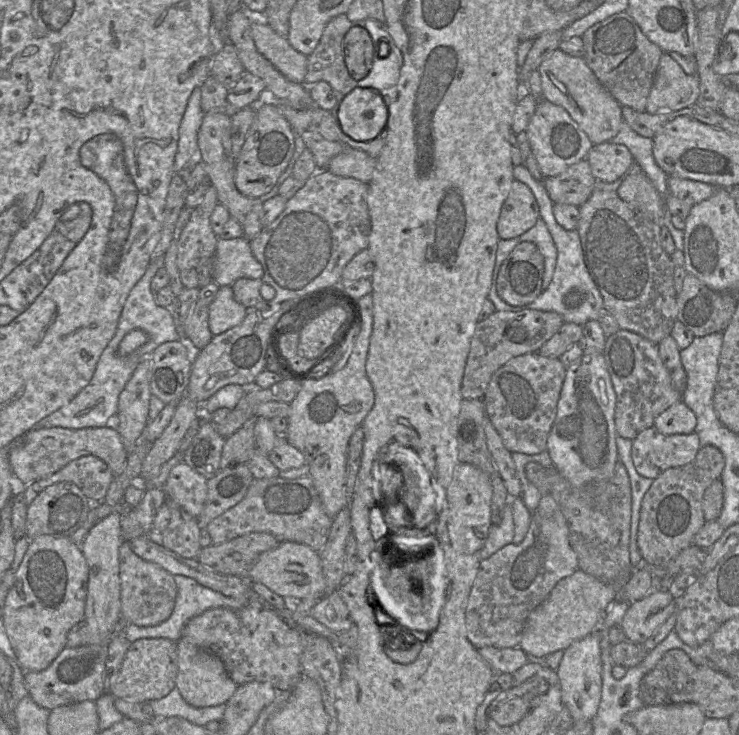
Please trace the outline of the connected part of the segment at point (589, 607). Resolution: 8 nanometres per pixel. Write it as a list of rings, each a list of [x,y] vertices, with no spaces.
[[[578,569],[560,580],[548,597],[529,614],[519,646],[533,657],[545,659],[549,654],[567,649],[573,642],[596,632],[611,604],[619,599],[616,584],[605,583]]]

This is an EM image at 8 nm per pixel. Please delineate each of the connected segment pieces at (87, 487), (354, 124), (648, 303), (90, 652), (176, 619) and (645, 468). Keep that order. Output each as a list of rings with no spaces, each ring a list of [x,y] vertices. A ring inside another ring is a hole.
[[[94,455],[81,456],[49,477],[34,481],[23,487],[27,506],[46,487],[62,482],[72,482],[93,502],[104,500],[109,485],[114,478],[108,465]]]
[[[356,87],[340,104],[338,124],[355,141],[376,138],[388,120],[388,109],[380,93],[372,88]]]
[[[623,178],[613,183],[597,181],[588,200],[579,207],[577,231],[583,259],[589,275],[597,286],[604,305],[604,312],[611,314],[620,329],[634,332],[655,345],[671,335],[677,321],[677,293],[674,289],[673,265],[661,245],[661,224],[619,198],[617,190]]]
[[[107,644],[65,647],[46,669],[38,672],[24,671],[28,695],[37,705],[49,710],[85,700],[96,701],[105,693],[107,654]]]
[[[174,575],[174,580],[177,586],[177,595],[174,610],[171,616],[167,620],[156,626],[140,627],[135,624],[128,624],[127,627],[123,630],[123,633],[130,643],[141,638],[167,638],[174,642],[178,642],[182,637],[182,631],[185,625],[192,618],[202,614],[206,610],[218,607],[240,610],[250,601],[249,598],[234,599],[231,597],[227,597],[220,592],[214,591],[199,584],[196,580],[187,576]]]
[[[651,426],[632,440],[631,457],[641,476],[655,479],[669,468],[690,463],[700,448],[695,432],[664,435]]]

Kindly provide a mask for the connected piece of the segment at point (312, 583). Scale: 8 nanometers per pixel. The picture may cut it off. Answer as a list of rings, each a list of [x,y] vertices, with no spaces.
[[[292,541],[280,542],[277,547],[263,552],[249,570],[247,579],[264,584],[276,594],[291,597],[292,600],[327,594],[319,552],[308,545]]]

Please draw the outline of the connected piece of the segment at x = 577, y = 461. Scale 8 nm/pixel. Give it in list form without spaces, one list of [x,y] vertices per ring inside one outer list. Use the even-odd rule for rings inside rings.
[[[584,348],[582,356],[566,369],[556,418],[547,440],[554,467],[572,487],[583,488],[614,475],[618,462],[615,405],[616,394],[603,354]]]

